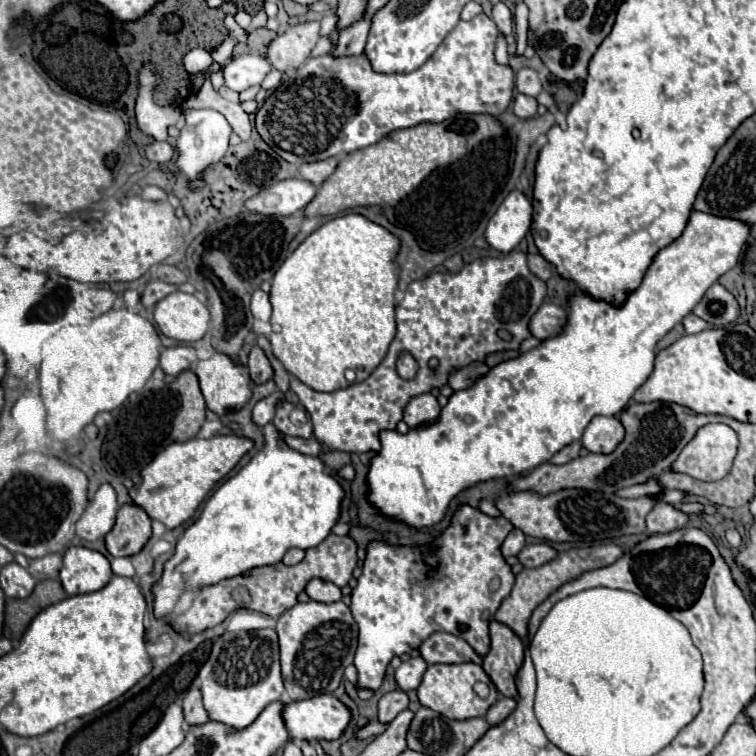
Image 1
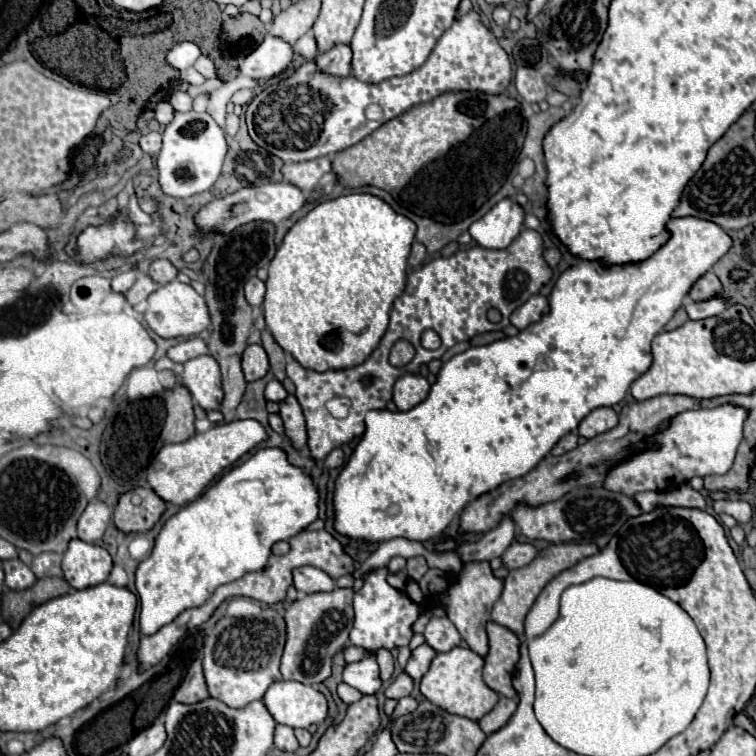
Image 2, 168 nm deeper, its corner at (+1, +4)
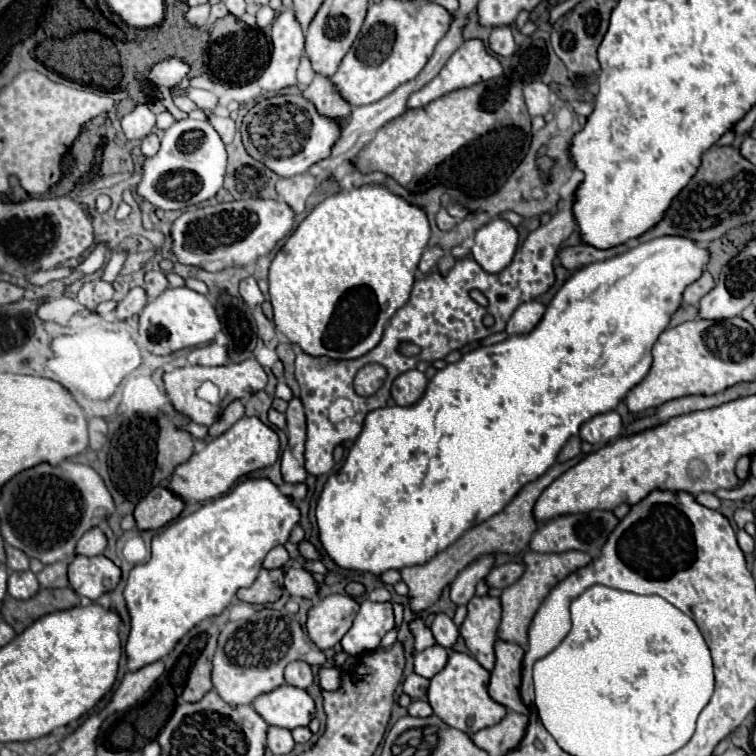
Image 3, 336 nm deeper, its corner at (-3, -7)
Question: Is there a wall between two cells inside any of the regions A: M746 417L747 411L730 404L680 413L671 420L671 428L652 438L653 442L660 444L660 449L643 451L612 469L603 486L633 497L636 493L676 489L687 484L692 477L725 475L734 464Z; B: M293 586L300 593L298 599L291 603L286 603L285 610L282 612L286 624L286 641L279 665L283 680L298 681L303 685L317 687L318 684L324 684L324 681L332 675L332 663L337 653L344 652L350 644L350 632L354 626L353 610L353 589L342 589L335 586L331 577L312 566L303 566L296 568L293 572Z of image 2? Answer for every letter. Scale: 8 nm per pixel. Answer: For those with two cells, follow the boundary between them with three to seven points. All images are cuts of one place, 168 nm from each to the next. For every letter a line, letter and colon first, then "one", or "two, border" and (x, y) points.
A: one
B: two, border (335, 588), (329, 591), (303, 593), (300, 595)

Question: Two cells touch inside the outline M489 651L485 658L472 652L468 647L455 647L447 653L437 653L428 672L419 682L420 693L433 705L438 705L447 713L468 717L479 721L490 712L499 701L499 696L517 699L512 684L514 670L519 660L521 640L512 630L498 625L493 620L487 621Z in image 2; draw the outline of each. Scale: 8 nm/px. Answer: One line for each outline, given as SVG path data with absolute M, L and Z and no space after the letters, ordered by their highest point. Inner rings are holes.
M491 619L487 621L486 632L489 651L485 657L483 679L499 696L517 699L512 679L519 660L521 640L512 630Z
M455 647L447 653L437 653L428 672L419 682L420 693L433 705L447 713L479 721L499 701L499 695L486 685L483 679L485 658L472 652L468 647Z

